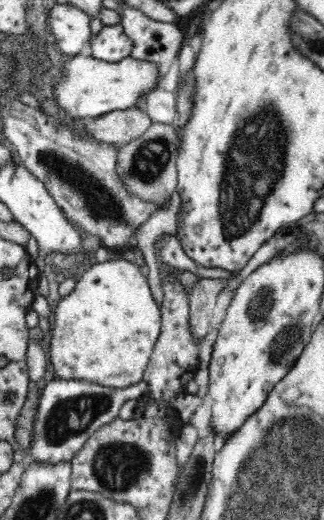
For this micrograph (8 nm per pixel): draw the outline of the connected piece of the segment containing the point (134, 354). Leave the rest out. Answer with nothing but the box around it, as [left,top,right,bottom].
[49,258,161,387]

